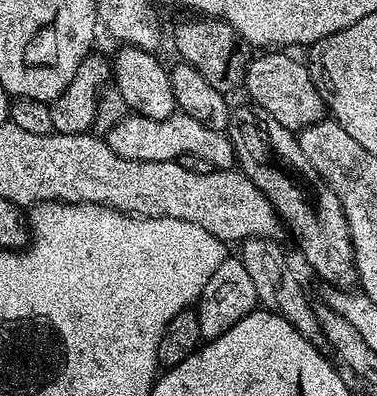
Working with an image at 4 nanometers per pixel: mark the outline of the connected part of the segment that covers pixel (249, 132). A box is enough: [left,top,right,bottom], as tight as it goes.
[228,102,358,289]

